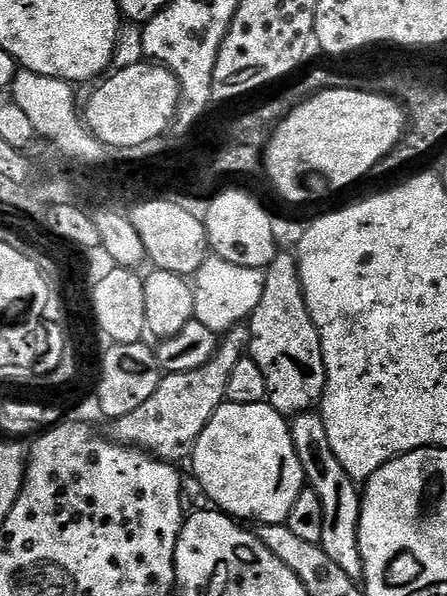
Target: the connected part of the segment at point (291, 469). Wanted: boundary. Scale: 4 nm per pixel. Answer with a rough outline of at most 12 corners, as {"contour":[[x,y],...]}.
{"contour":[[226,401],[192,454],[209,504],[284,525],[307,484],[291,422]]}

